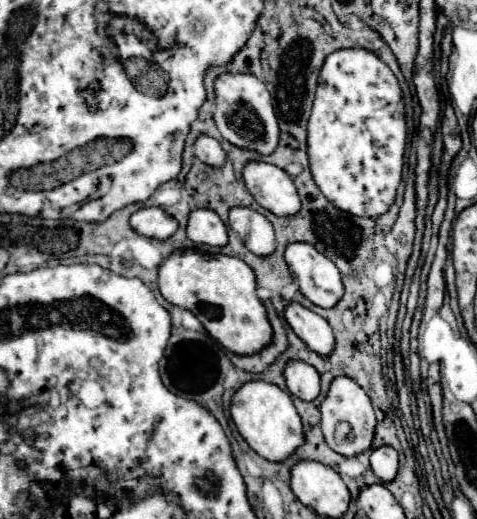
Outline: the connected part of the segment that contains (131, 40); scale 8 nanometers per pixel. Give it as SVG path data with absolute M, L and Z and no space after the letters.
M119 32L115 36L115 44L117 50L117 61L119 63L127 60L127 56L143 56L145 60L155 62L155 54L143 46L143 40L139 36L135 36L131 32Z

